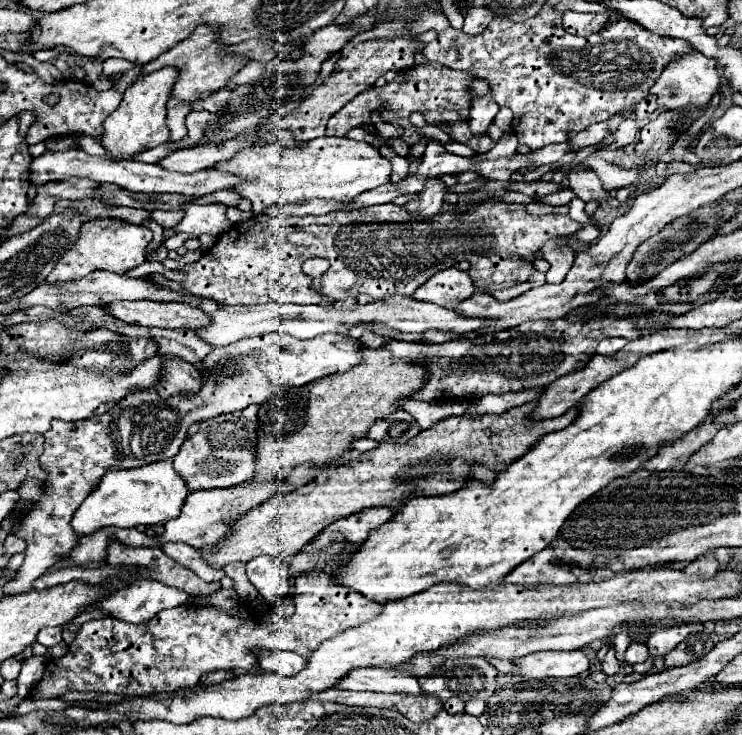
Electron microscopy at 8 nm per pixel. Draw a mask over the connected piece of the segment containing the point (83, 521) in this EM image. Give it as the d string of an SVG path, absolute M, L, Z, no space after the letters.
M172 460L154 462L132 470L106 472L102 476L102 482L96 486L96 490L92 490L76 510L72 518L72 528L78 534L88 536L106 526L136 528L140 524L150 526L150 524L168 522L180 516L180 508L186 496L188 496L186 482L174 470Z

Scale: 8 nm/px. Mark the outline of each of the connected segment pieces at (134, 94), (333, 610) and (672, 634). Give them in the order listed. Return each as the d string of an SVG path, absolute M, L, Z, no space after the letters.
M162 68L132 82L132 86L124 92L120 106L104 120L104 134L100 136L100 144L106 148L106 154L110 158L132 160L136 154L156 148L170 140L170 132L166 126L166 104L174 80L176 80L176 70Z
M320 572L320 574L308 574L314 578L310 582L310 588L306 588L304 596L296 596L296 612L290 618L280 618L278 624L260 624L252 616L246 620L236 620L216 608L206 606L178 606L160 612L156 618L152 618L148 624L128 624L120 622L116 618L100 618L90 620L82 624L78 630L74 642L68 646L68 652L58 660L48 660L46 672L42 680L32 688L32 700L40 698L62 698L66 692L110 692L118 696L150 696L156 692L176 692L180 688L196 686L200 676L212 670L234 670L244 668L250 670L256 664L256 650L290 650L300 656L310 656L312 650L322 640L328 640L352 626L364 624L372 618L376 618L382 610L380 604L370 602L368 598L360 596L358 592L352 592L350 588L344 588L340 584L332 584L332 576Z
M682 624L682 626L672 626L672 628L656 628L646 642L650 646L650 656L666 656L666 652L674 650L688 634L698 632L696 626L702 626L702 624Z

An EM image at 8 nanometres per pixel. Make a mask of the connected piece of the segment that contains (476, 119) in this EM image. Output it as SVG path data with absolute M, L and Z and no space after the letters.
M492 92L474 98L472 100L472 110L470 110L470 128L472 132L476 132L480 136L480 132L486 132L488 126L492 124L496 112L498 112L498 104L492 98Z

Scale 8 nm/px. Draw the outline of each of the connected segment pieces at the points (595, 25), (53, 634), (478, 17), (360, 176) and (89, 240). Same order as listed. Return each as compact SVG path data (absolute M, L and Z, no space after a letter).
M564 12L562 26L566 32L576 36L588 36L600 32L608 24L606 14L580 14L580 12Z
M56 626L56 628L44 628L44 630L38 634L38 642L44 644L46 648L56 646L58 642L62 642L62 628L60 628L60 626Z
M474 6L466 18L464 18L464 32L466 34L480 34L488 24L490 20L494 18L496 14L484 6Z
M328 136L294 146L250 146L214 168L242 178L242 184L230 186L230 190L248 198L254 206L254 214L262 214L270 204L292 204L312 198L348 202L366 190L386 184L392 172L390 162L380 156L378 148L366 142Z
M96 218L88 220L80 228L80 238L76 240L74 248L66 252L64 258L58 260L54 270L48 276L48 282L66 282L78 280L94 270L108 270L114 274L124 274L126 270L144 262L144 248L150 244L152 232L144 226L130 224L126 220L116 218Z

